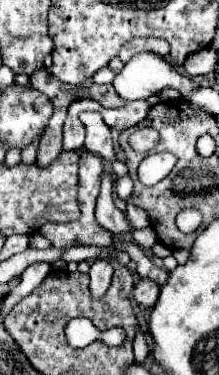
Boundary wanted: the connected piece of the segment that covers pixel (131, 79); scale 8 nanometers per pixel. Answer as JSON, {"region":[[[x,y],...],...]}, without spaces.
{"region":[[[137,53],[115,75],[113,87],[125,101],[135,101],[159,95],[163,87],[173,87],[181,95],[189,95],[201,85],[195,83],[191,77],[179,75],[179,71],[163,57],[157,57],[153,53]]]}

